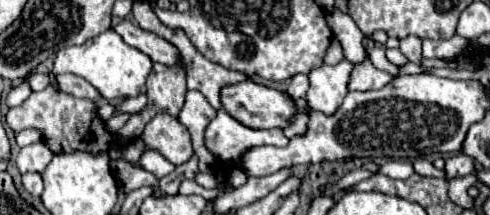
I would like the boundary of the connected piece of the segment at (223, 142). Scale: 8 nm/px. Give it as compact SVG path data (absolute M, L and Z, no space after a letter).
M220 110L218 116L206 128L206 146L220 160L220 164L228 164L228 160L238 162L248 148L266 144L286 146L288 138L280 128L272 130L246 128L224 110Z

